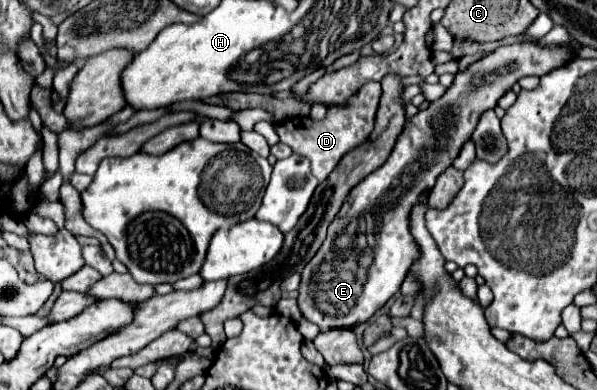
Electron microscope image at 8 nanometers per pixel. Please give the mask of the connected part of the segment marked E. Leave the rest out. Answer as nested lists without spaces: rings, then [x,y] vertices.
[[[534,42],[500,46],[464,72],[458,72],[440,100],[420,110],[414,118],[408,118],[392,156],[352,188],[336,220],[330,224],[320,252],[304,266],[298,288],[298,306],[304,318],[326,332],[364,324],[380,310],[400,290],[414,256],[418,256],[418,246],[408,232],[410,208],[416,202],[426,204],[428,188],[452,164],[456,152],[460,152],[460,144],[474,132],[480,112],[494,108],[498,98],[522,76],[542,76],[562,62],[566,64],[572,56],[568,48],[540,48]]]

